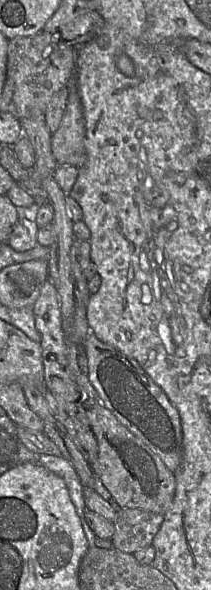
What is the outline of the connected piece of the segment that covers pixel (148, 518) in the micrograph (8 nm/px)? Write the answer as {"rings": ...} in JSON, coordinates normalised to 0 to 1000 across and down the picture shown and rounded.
{"rings":[[[564,861],[540,885],[531,922],[545,931],[630,939],[720,924],[777,883],[777,871],[668,863]]]}

